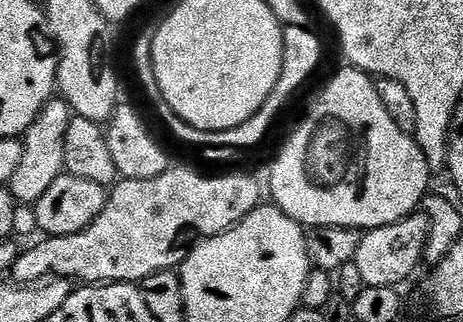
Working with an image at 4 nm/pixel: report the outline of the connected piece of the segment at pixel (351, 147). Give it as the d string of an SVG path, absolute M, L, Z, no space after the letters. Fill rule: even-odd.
M343 68L329 79L316 106L281 147L272 165L268 185L272 188L271 200L275 205L302 226L367 231L398 223L403 217L417 212L429 196L428 184L434 177L434 170L426 163L426 155L422 155L422 147L418 147L415 136L401 131L394 119L390 119L376 90L376 81L361 69Z

